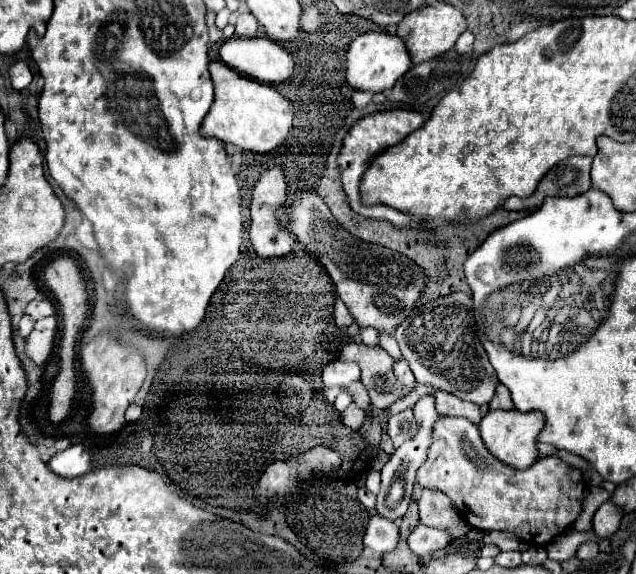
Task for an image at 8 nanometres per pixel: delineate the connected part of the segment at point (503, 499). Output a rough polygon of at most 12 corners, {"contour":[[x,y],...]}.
{"contour":[[466,418],[434,424],[416,484],[472,528],[550,544],[584,508],[558,456],[516,470]]}

